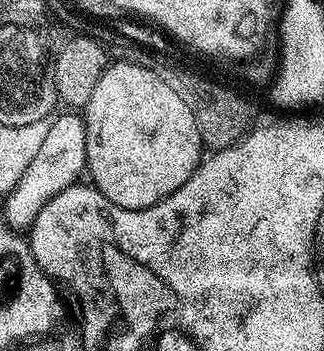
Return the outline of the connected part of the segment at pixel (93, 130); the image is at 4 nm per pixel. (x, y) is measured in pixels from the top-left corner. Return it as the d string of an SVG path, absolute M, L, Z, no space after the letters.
M111 62L100 77L100 85L84 108L86 120L86 171L89 182L108 201L124 209L144 209L164 201L198 168L204 158L204 146L187 105L161 80L159 72L140 64Z

